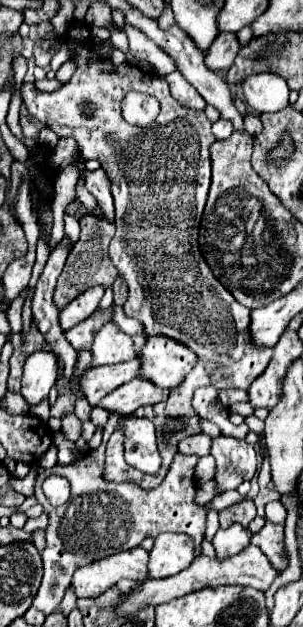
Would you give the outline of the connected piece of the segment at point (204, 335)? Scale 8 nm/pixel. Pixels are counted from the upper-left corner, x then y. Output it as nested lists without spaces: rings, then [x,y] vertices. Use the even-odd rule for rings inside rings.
[[[73,25],[69,29],[67,35],[58,36],[54,33],[52,37],[44,34],[42,39],[43,51],[51,48],[57,52],[64,44],[72,43],[73,57],[77,63],[77,73],[69,79],[69,83],[65,87],[61,87],[61,91],[55,93],[45,93],[45,91],[37,91],[33,84],[23,84],[21,86],[21,97],[23,103],[29,111],[31,117],[35,117],[37,113],[37,121],[45,123],[49,129],[53,129],[59,137],[73,137],[81,149],[81,157],[83,159],[97,159],[103,167],[103,171],[107,173],[107,177],[113,183],[113,199],[115,199],[115,237],[109,245],[109,257],[113,261],[113,265],[119,269],[119,273],[123,275],[123,279],[129,285],[129,299],[123,305],[125,315],[139,319],[145,327],[147,335],[167,335],[173,337],[177,341],[181,341],[183,345],[191,347],[191,351],[197,353],[199,361],[195,365],[195,369],[187,375],[185,383],[181,383],[179,387],[171,389],[169,399],[155,403],[155,405],[147,405],[147,407],[139,407],[133,417],[145,417],[149,421],[155,423],[157,429],[157,437],[159,437],[159,451],[161,451],[161,469],[155,475],[144,474],[141,471],[129,466],[124,459],[123,442],[125,435],[123,429],[113,431],[107,443],[105,453],[105,471],[103,477],[107,481],[135,481],[139,483],[143,489],[151,489],[157,487],[165,473],[169,471],[173,453],[178,450],[178,443],[187,437],[187,433],[183,429],[173,431],[173,433],[165,433],[163,427],[169,421],[179,421],[185,427],[185,415],[187,413],[195,413],[191,407],[191,397],[195,387],[201,385],[211,385],[217,389],[227,389],[227,387],[239,387],[239,389],[247,389],[265,369],[267,363],[271,361],[273,349],[261,349],[255,347],[251,343],[251,333],[249,333],[249,325],[251,325],[251,309],[243,307],[211,273],[209,265],[205,263],[201,251],[199,251],[199,221],[203,215],[203,207],[207,201],[207,191],[209,191],[209,183],[211,183],[211,159],[209,159],[209,147],[215,141],[215,135],[211,133],[211,121],[205,117],[203,111],[193,111],[187,107],[181,107],[169,93],[169,85],[163,83],[163,79],[159,79],[153,73],[145,73],[139,67],[121,63],[121,65],[113,65],[109,59],[91,59],[89,57],[89,45],[91,45],[91,35],[89,29],[83,25]],[[129,91],[141,91],[147,95],[153,95],[159,99],[161,103],[161,113],[155,121],[155,127],[165,125],[165,129],[143,129],[143,127],[135,127],[131,123],[127,123],[121,115],[121,101]],[[105,137],[111,137],[111,143],[105,141]]]

